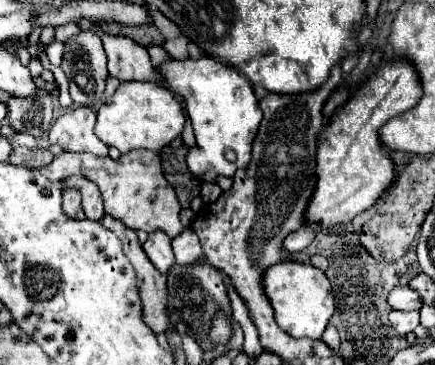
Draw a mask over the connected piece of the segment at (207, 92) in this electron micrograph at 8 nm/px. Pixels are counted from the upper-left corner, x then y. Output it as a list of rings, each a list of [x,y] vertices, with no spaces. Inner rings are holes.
[[[212,57],[184,61],[168,59],[168,63],[154,67],[154,71],[160,73],[168,89],[180,95],[186,103],[186,111],[196,135],[196,149],[188,151],[186,155],[188,169],[202,181],[216,181],[218,175],[232,177],[234,171],[248,167],[252,139],[256,137],[256,127],[262,119],[250,81],[234,67],[224,65]],[[228,147],[236,151],[236,161],[226,161],[224,151]]]

